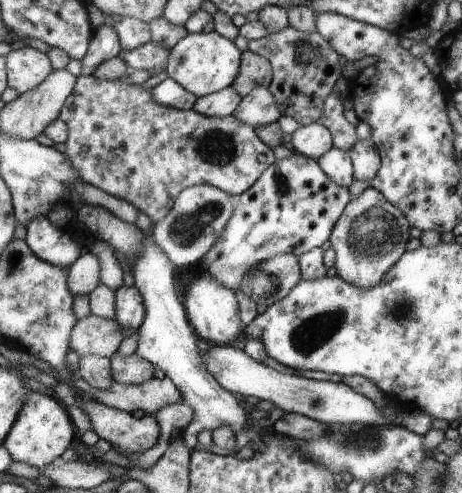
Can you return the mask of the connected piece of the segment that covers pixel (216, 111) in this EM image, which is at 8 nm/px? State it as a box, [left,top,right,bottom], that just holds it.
[193,84,243,117]

